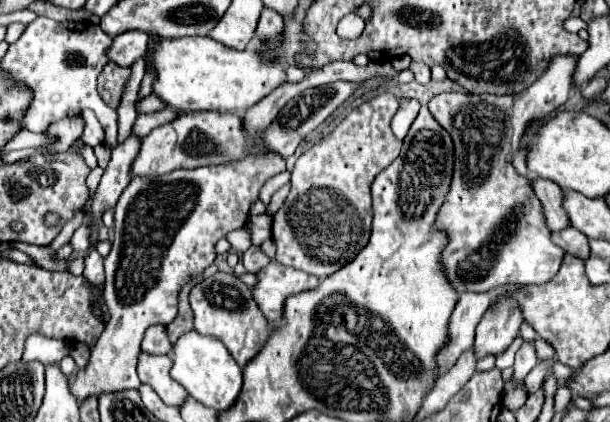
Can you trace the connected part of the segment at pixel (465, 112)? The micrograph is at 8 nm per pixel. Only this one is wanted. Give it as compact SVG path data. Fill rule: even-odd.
M556 56L556 58L550 62L550 68L548 68L530 88L526 88L522 94L514 94L514 96L492 96L492 94L482 94L482 96L474 96L474 94L464 94L464 92L442 92L442 94L434 96L434 98L428 102L428 110L430 110L432 116L438 120L438 124L440 124L442 128L446 128L446 130L452 134L454 148L456 148L452 186L450 186L450 192L448 192L448 198L446 198L444 206L440 208L440 214L438 214L438 218L436 218L436 226L438 226L440 230L446 230L448 236L450 236L450 244L446 246L446 250L444 250L444 254L442 254L442 262L444 262L444 266L446 266L446 274L450 276L450 282L454 282L454 288L456 288L458 292L462 292L462 290L464 290L464 292L488 292L490 288L496 288L496 286L502 286L502 284L510 284L510 282L514 282L514 284L546 284L546 282L550 282L550 280L556 276L556 272L558 272L558 268L560 268L562 258L564 258L566 252L564 252L562 248L558 248L558 246L552 242L552 238L550 238L552 232L546 228L546 218L544 218L542 204L540 204L538 196L536 196L534 190L532 190L532 178L520 176L520 174L514 170L514 166L512 166L512 156L514 156L514 152L520 148L522 138L524 138L524 134L526 134L526 128L528 128L532 122L542 122L542 120L550 118L550 114L552 114L558 106L562 106L562 104L568 100L568 96L570 96L570 92L572 92L572 88L574 88L574 86L572 86L574 64L576 64L576 56ZM486 150L494 150L494 154L490 156L488 174L486 174Z

